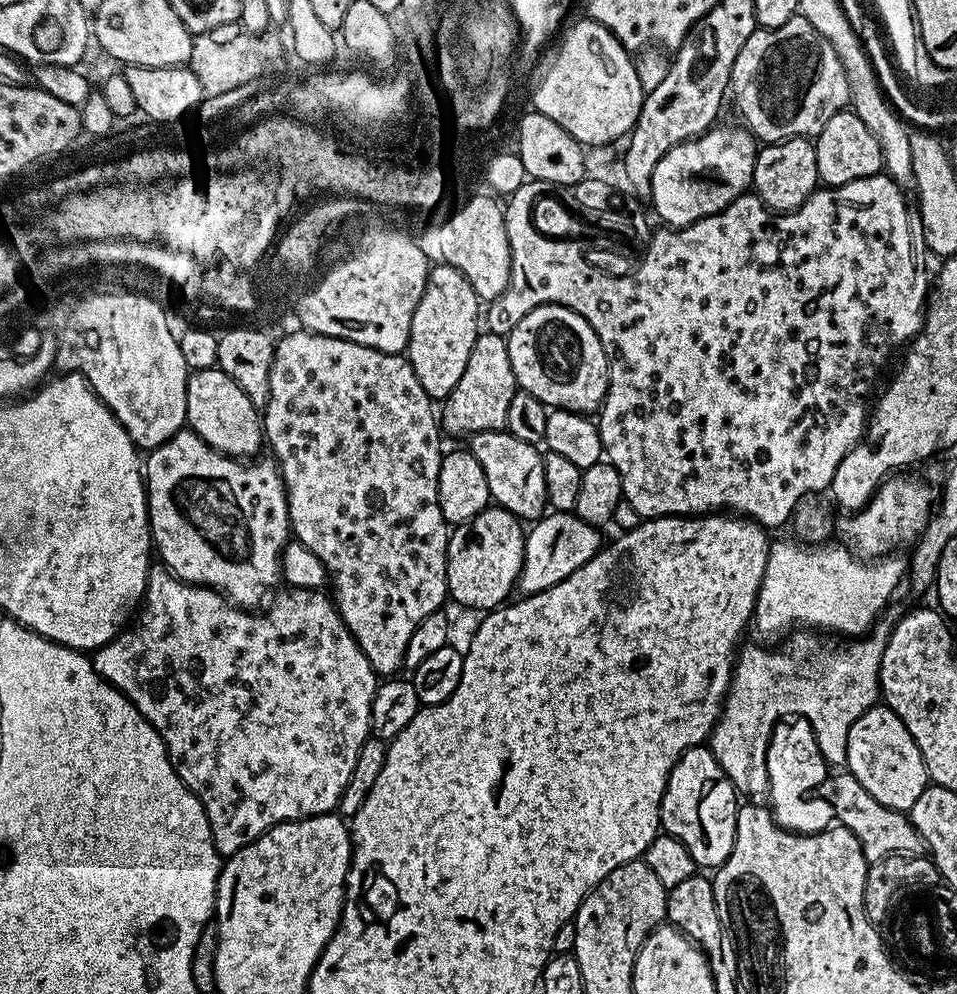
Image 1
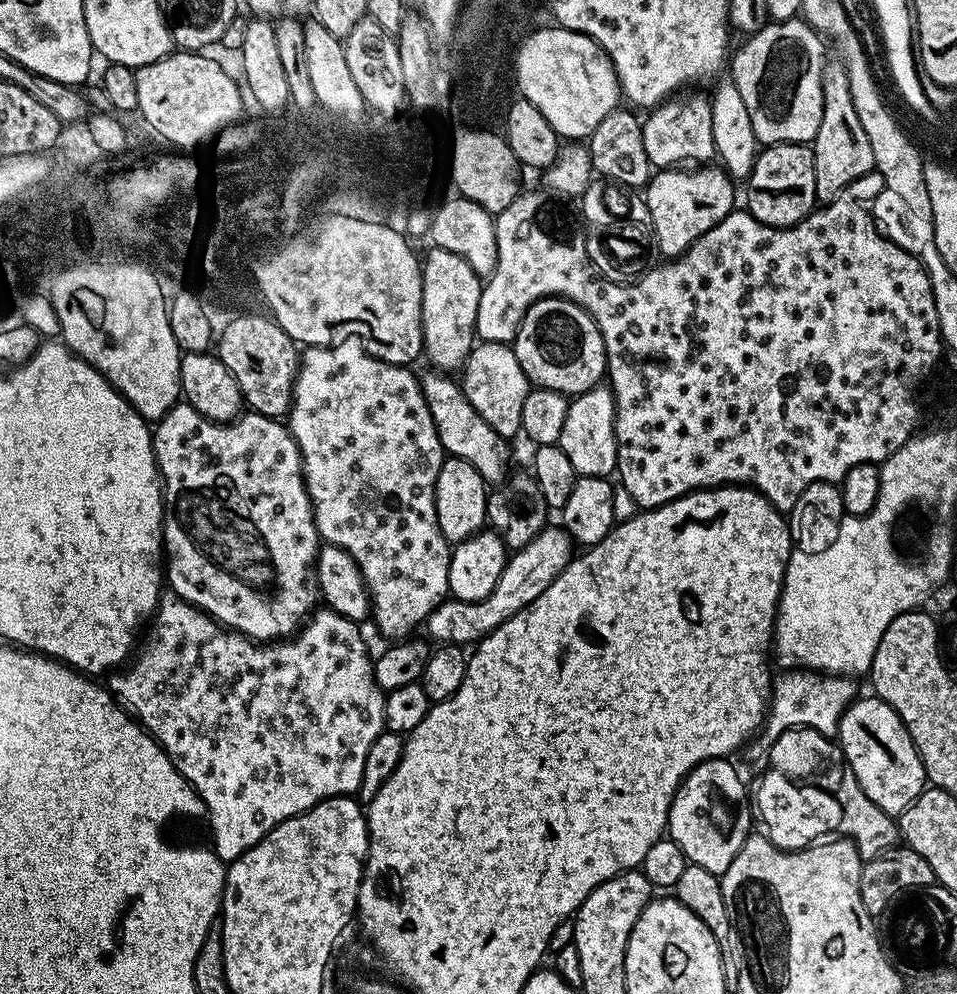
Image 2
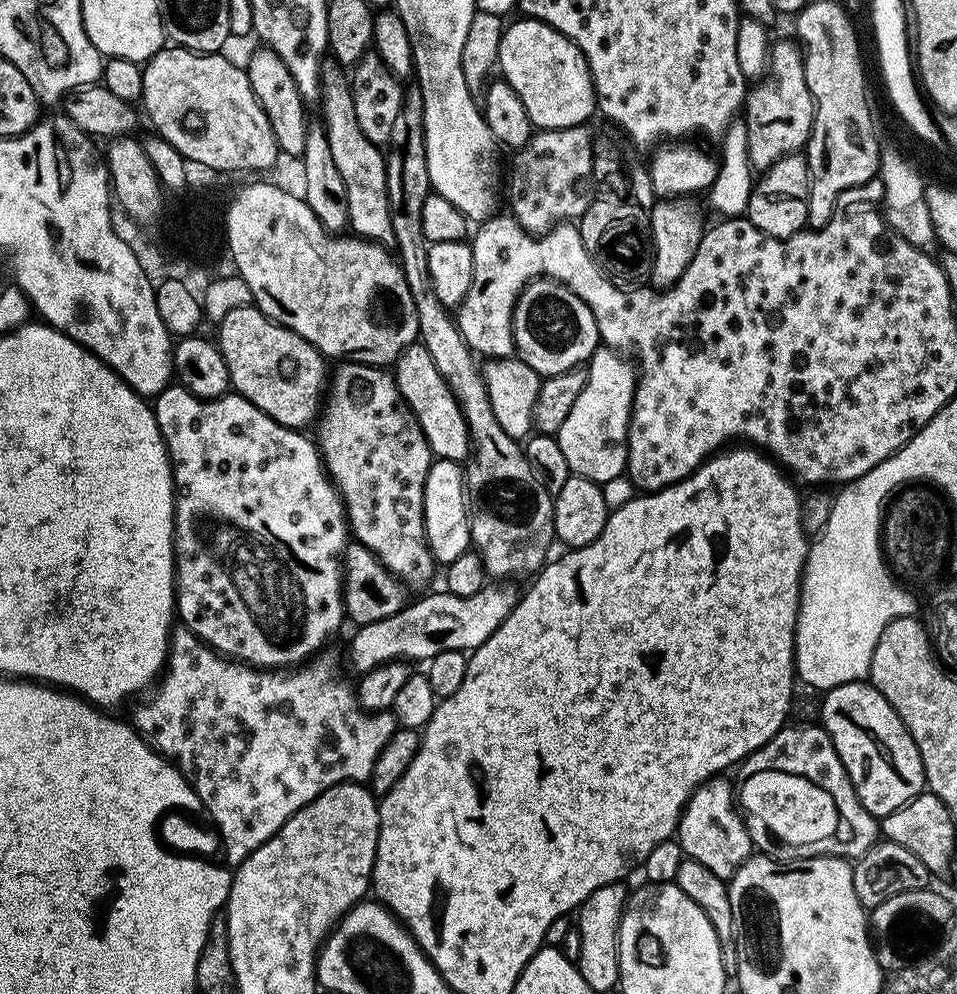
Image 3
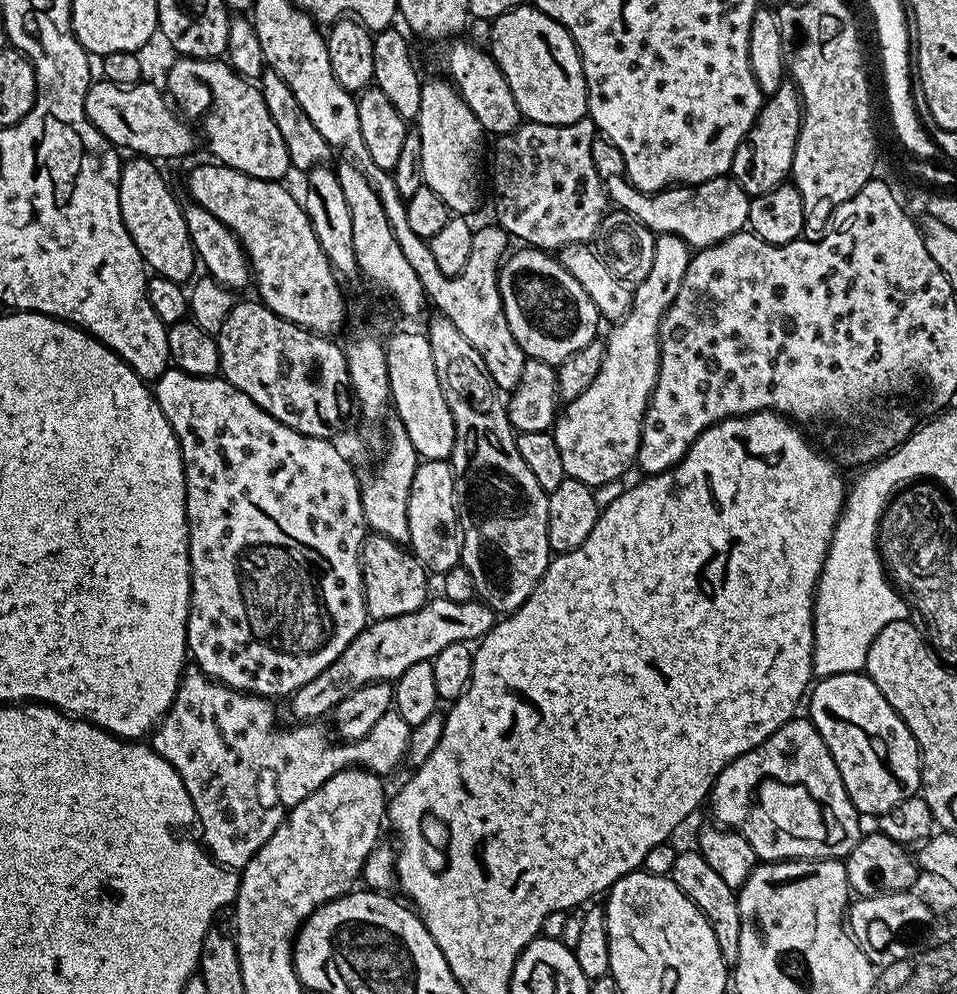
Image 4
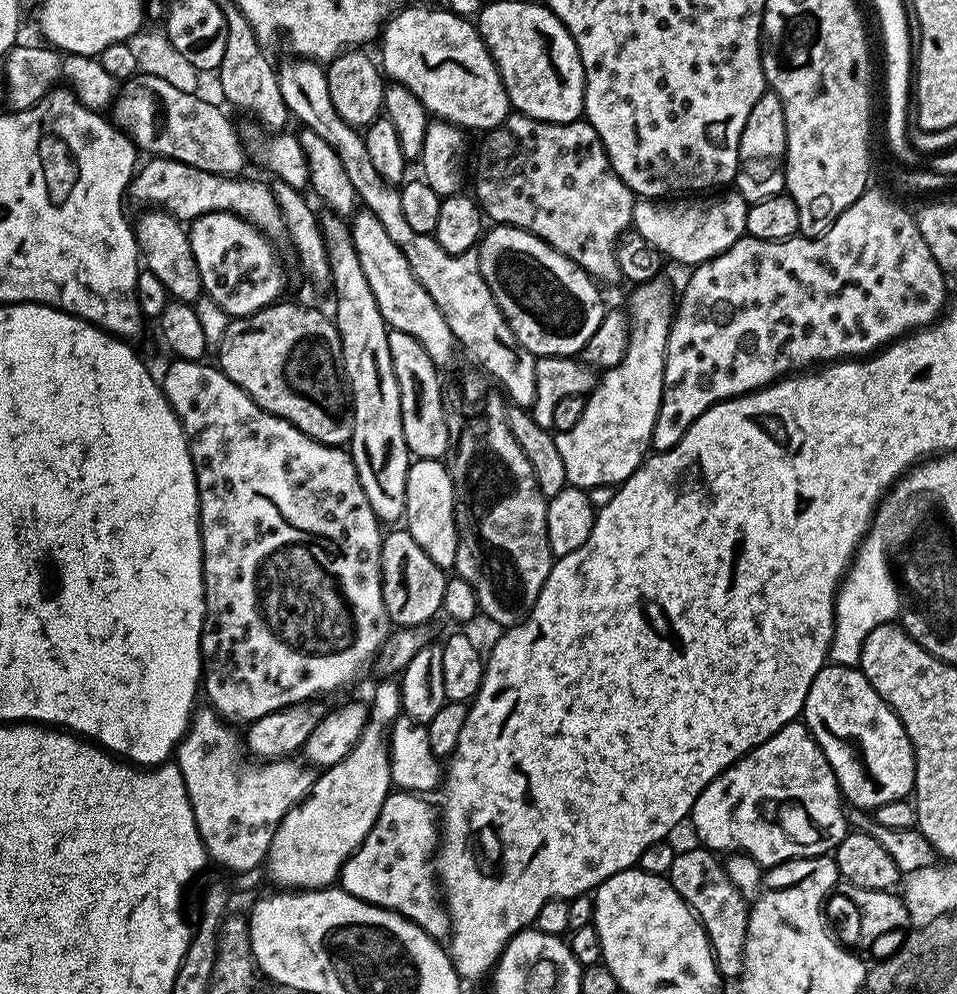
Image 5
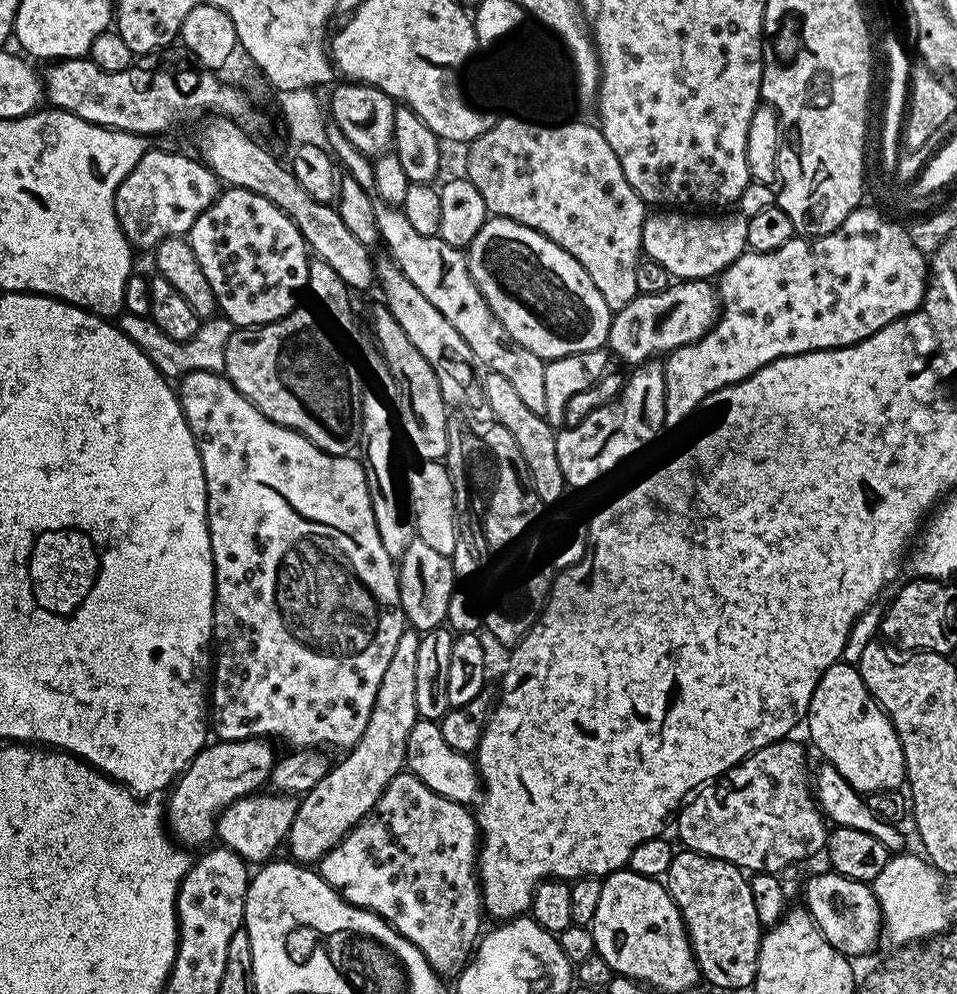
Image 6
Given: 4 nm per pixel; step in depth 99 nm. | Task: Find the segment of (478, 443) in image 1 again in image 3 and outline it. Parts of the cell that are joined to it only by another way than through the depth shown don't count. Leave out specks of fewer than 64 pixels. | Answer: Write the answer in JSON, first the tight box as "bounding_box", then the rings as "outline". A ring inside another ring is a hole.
{"bounding_box":[394,342,470,462],"outline":[[[417,342],[396,360],[394,375],[402,398],[408,404],[408,409],[420,424],[422,434],[430,446],[433,457],[442,460],[464,462],[470,456],[470,441],[468,438],[468,423],[450,390],[450,386],[438,374],[438,366],[430,358],[430,350]]]}

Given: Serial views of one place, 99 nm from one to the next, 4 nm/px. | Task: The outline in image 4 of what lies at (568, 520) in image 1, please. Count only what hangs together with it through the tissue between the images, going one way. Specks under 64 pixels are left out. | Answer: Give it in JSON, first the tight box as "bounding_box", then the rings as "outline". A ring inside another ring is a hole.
{"bounding_box":[287,598,494,722],"outline":[[[443,598],[429,599],[418,610],[402,614],[398,618],[372,620],[346,646],[346,650],[318,678],[310,678],[306,686],[292,693],[287,701],[288,712],[296,722],[316,722],[331,713],[354,690],[367,684],[395,682],[410,666],[423,660],[431,660],[446,646],[468,644],[479,641],[487,634],[494,623],[494,613],[487,604],[473,598],[462,602],[450,602]]]}

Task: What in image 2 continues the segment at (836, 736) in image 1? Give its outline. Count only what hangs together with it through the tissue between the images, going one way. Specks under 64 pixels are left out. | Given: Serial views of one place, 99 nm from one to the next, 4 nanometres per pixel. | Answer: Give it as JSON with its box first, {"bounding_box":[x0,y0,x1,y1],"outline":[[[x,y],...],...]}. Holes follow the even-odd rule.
{"bounding_box":[750,670,857,753],"outline":[[[788,670],[780,675],[784,676],[777,675],[772,685],[762,731],[751,741],[750,748],[763,753],[784,728],[800,725],[813,727],[827,738],[835,737],[840,730],[840,715],[847,710],[853,700],[857,699],[857,681],[846,676],[829,676],[811,670]]]}

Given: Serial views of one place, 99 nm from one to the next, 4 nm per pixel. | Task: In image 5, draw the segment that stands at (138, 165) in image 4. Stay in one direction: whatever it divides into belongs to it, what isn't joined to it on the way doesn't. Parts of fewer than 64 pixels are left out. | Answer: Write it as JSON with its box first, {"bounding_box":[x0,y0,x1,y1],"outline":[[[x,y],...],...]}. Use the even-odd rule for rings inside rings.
{"bounding_box":[134,210,204,305],"outline":[[[148,210],[145,216],[134,220],[136,246],[140,250],[140,260],[147,271],[158,277],[158,282],[166,286],[172,300],[195,305],[204,292],[204,283],[198,274],[198,262],[194,262],[194,250],[188,237],[189,229],[167,210]]]}

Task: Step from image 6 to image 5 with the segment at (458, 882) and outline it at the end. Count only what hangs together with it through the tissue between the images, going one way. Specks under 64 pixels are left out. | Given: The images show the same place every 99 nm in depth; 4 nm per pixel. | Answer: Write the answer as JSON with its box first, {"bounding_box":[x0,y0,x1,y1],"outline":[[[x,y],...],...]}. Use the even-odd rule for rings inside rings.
{"bounding_box":[338,791,452,942],"outline":[[[389,791],[378,814],[378,822],[374,822],[362,846],[358,846],[356,853],[344,863],[338,884],[354,898],[388,908],[426,930],[426,934],[434,939],[444,942],[451,937],[452,918],[442,903],[438,873],[434,867],[442,828],[438,823],[437,809],[435,812],[424,800],[427,799],[415,792]]]}

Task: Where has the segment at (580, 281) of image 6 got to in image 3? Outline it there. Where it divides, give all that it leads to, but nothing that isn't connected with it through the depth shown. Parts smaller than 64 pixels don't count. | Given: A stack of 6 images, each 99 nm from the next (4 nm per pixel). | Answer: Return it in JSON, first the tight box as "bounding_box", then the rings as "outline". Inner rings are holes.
{"bounding_box":[512,278,601,377],"outline":[[[537,278],[524,285],[512,315],[514,352],[540,377],[587,365],[601,343],[592,308],[557,280]]]}

